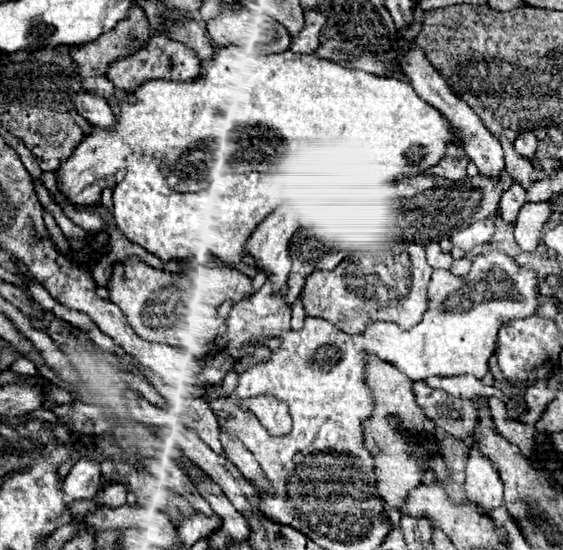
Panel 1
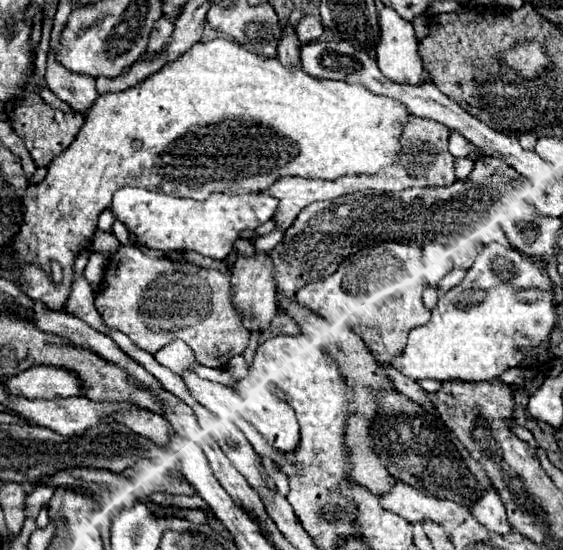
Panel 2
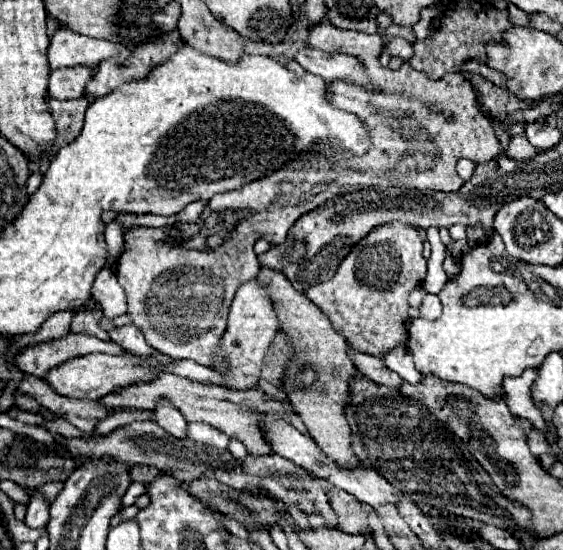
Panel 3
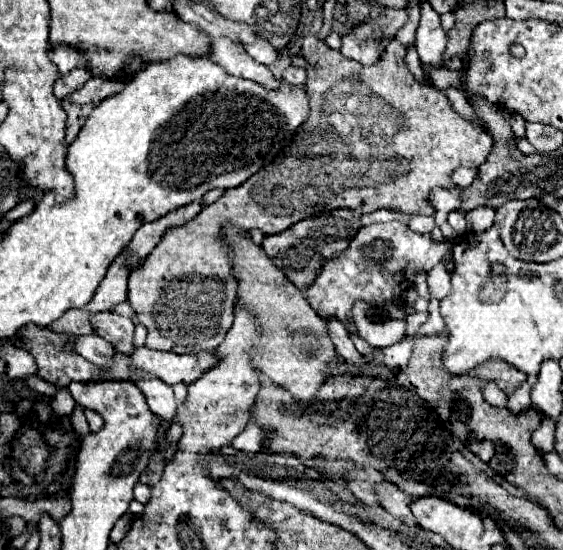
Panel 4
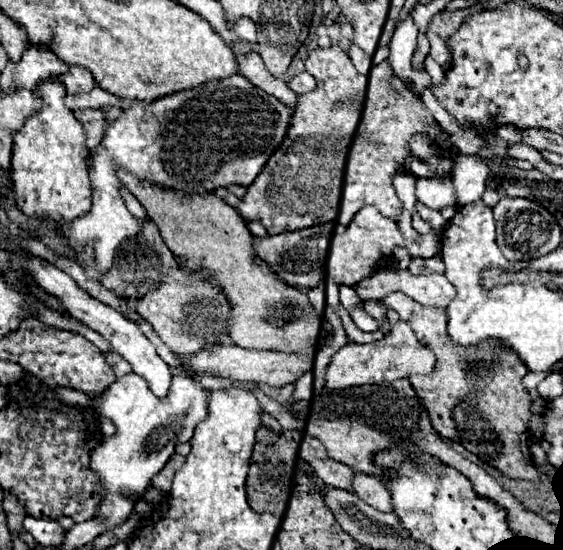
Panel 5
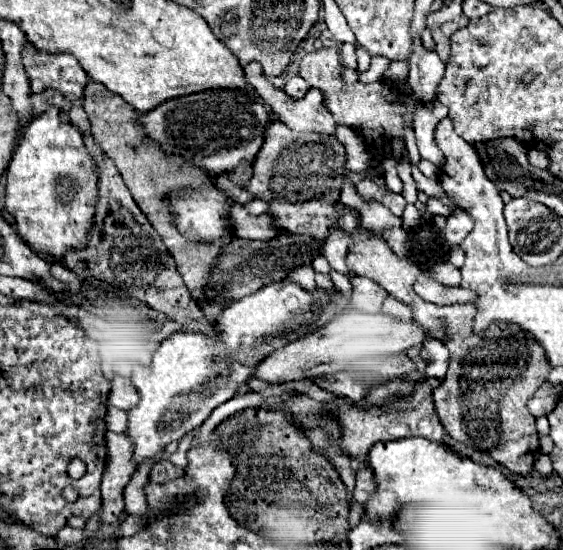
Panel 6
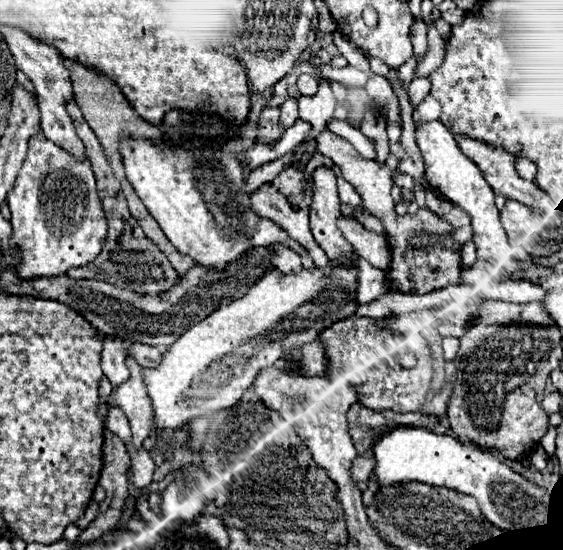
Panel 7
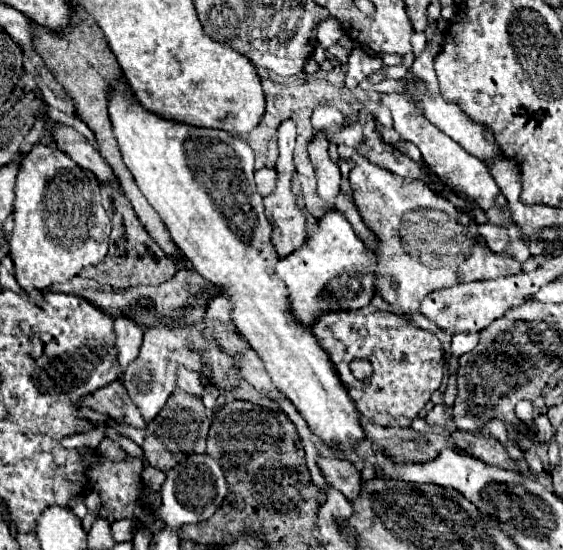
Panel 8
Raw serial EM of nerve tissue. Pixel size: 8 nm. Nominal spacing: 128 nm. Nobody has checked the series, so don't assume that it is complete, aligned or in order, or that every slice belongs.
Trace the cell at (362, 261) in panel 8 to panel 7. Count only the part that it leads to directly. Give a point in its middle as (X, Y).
(208, 370)

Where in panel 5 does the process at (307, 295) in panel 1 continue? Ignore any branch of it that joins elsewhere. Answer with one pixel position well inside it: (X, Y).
(371, 240)

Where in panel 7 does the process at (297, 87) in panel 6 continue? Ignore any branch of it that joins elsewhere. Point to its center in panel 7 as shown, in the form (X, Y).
(289, 109)

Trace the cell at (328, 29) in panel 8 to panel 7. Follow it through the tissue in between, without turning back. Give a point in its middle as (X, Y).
(327, 23)

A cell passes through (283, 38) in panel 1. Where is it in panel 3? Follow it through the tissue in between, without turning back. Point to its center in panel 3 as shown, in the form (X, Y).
(250, 0)

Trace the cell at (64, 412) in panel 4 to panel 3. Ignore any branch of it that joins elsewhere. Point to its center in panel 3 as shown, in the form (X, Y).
(38, 360)

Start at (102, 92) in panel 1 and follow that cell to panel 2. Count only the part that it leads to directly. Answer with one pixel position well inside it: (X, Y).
(102, 41)

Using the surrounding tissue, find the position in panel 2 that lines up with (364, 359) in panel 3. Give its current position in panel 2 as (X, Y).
(367, 356)

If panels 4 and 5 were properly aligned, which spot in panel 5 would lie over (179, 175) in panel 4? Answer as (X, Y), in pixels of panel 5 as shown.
(185, 177)

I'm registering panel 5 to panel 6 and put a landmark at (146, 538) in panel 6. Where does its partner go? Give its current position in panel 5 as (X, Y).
(156, 541)

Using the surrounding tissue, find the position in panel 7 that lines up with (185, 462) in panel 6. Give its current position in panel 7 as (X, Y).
(181, 465)

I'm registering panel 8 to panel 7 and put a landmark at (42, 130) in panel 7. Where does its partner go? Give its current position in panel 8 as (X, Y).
(46, 127)

